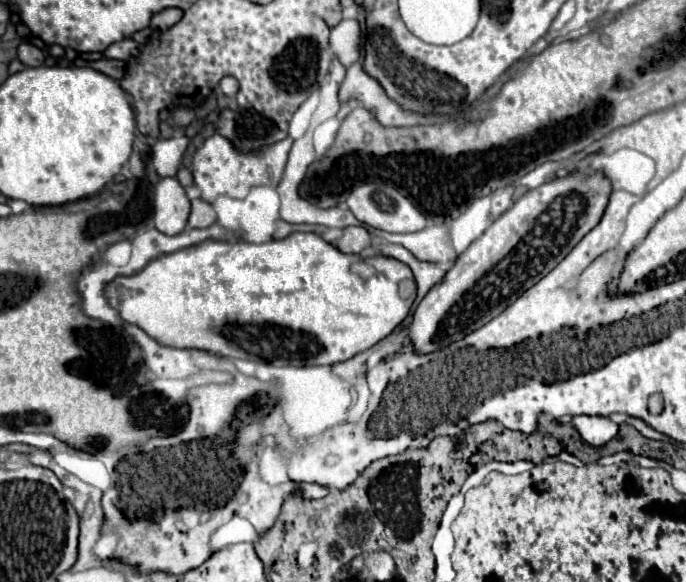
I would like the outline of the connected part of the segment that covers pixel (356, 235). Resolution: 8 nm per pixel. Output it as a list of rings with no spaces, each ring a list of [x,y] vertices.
[[[348,226],[344,228],[344,234],[340,240],[334,242],[342,252],[346,254],[362,254],[372,244],[372,236],[364,226]]]

